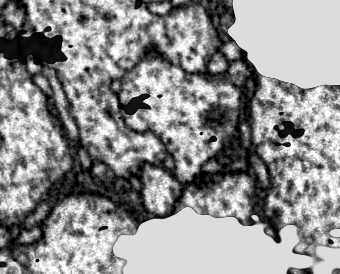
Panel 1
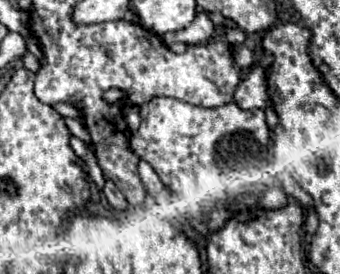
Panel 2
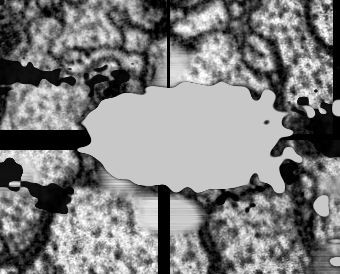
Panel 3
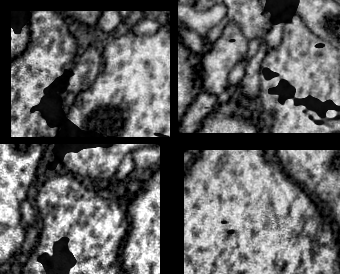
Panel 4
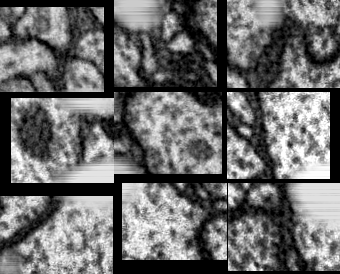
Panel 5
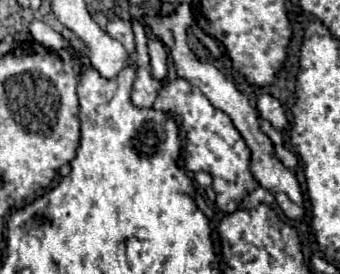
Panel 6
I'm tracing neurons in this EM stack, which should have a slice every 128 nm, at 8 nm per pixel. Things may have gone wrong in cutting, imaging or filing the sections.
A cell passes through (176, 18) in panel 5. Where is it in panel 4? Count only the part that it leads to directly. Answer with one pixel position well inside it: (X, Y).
(139, 107)

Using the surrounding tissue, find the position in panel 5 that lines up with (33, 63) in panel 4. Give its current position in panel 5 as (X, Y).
(296, 83)

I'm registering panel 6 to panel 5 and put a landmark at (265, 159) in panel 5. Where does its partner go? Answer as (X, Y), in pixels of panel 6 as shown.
(288, 147)

